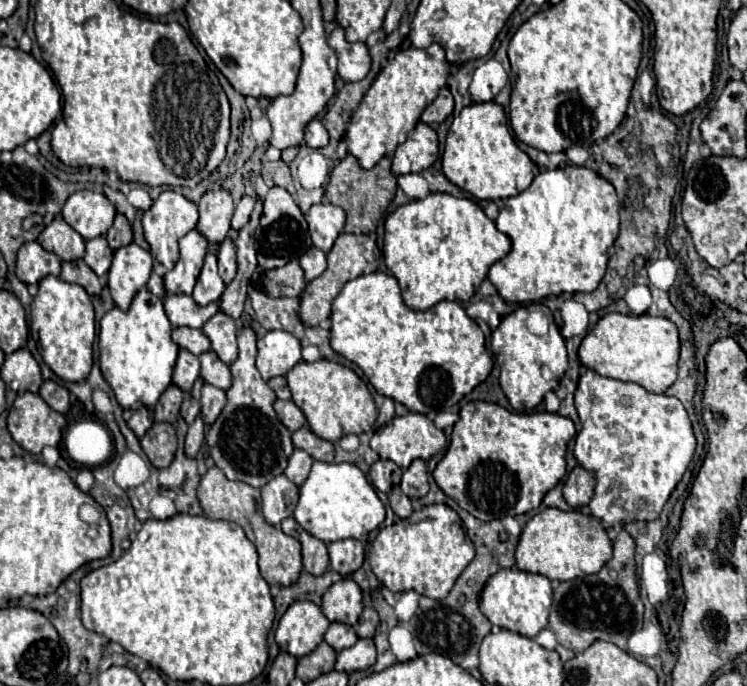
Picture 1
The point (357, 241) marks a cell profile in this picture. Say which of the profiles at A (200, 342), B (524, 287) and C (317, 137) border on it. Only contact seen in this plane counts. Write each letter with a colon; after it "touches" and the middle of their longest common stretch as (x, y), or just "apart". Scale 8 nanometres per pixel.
A: apart
B: apart
C: apart

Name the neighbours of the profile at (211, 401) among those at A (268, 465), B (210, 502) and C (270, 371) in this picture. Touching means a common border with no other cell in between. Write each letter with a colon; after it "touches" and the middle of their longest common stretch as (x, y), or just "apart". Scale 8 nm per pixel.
A: touches (221, 410)
B: apart
C: apart

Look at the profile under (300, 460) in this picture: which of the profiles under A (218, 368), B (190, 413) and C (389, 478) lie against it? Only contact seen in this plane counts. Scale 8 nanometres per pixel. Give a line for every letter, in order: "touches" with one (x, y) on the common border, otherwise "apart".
A: apart
B: apart
C: apart

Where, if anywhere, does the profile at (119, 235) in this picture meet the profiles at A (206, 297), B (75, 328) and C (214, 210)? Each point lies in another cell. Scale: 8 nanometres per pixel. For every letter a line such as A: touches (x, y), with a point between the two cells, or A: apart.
A: apart
B: apart
C: apart

